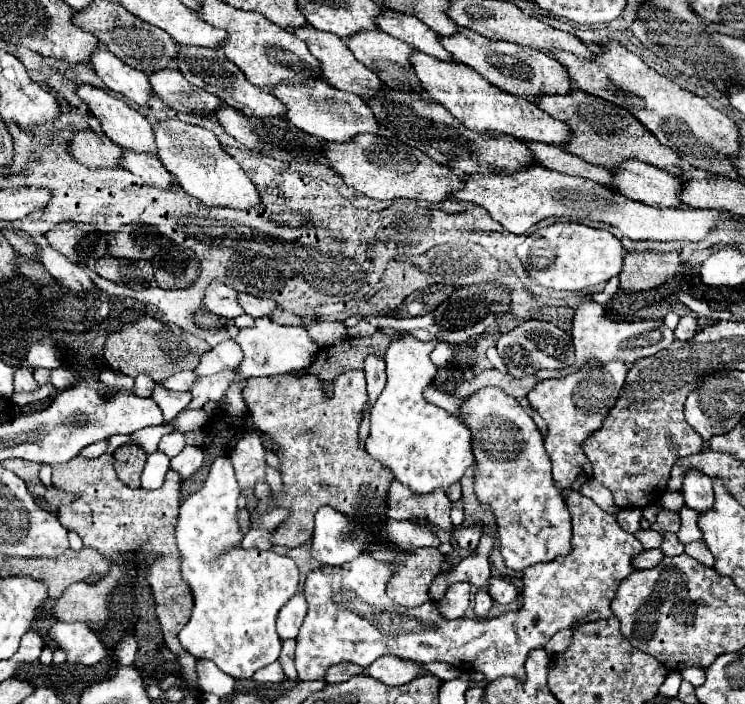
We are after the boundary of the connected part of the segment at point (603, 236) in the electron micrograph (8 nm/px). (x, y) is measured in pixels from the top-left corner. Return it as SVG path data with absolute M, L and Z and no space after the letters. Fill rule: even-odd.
M557 222L535 230L517 248L531 280L553 290L589 290L617 276L623 266L623 246L609 230L591 228L579 222Z

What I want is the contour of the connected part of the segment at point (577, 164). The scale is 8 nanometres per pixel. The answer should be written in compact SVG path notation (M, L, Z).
M525 142L525 144L535 154L535 160L541 166L547 166L549 170L569 174L569 176L581 176L585 180L593 180L603 186L609 186L613 182L613 174L607 168L593 166L593 164L565 152L559 146L543 146L543 142Z

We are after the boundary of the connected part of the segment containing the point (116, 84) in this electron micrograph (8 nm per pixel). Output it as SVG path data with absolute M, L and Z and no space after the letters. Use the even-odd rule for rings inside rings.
M95 48L91 54L91 64L109 90L123 94L125 98L131 98L137 104L147 104L149 96L153 96L147 74L127 66L107 48Z

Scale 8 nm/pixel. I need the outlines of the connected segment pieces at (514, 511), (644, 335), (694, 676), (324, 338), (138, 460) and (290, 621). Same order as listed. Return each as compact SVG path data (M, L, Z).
M485 388L469 396L461 408L461 420L473 434L473 452L477 460L475 492L479 502L487 506L497 524L497 538L501 544L503 562L511 570L525 570L539 562L551 562L557 556L571 552L571 514L565 498L555 488L551 478L551 460L543 446L543 436L531 416L519 406L519 402L507 396L499 388Z
M583 300L575 306L575 316L573 316L571 336L573 336L573 346L575 346L575 364L571 370L577 370L589 358L597 358L601 362L623 360L623 362L633 364L639 358L653 356L659 350L665 350L675 340L673 330L678 322L679 316L673 311L669 312L663 320L616 322L607 318L606 311L601 304L593 300Z
M685 668L685 670L681 670L681 676L683 676L683 680L691 682L693 686L701 686L705 682L705 670L703 668Z
M315 322L305 328L309 332L309 338L319 346L333 346L335 342L347 338L347 328L341 322Z
M125 444L115 450L113 454L113 466L117 472L117 478L125 482L129 488L139 488L139 478L145 466L147 454L137 444Z
M301 592L293 594L289 602L279 610L277 618L277 634L279 638L297 638L297 632L307 614L307 602Z

